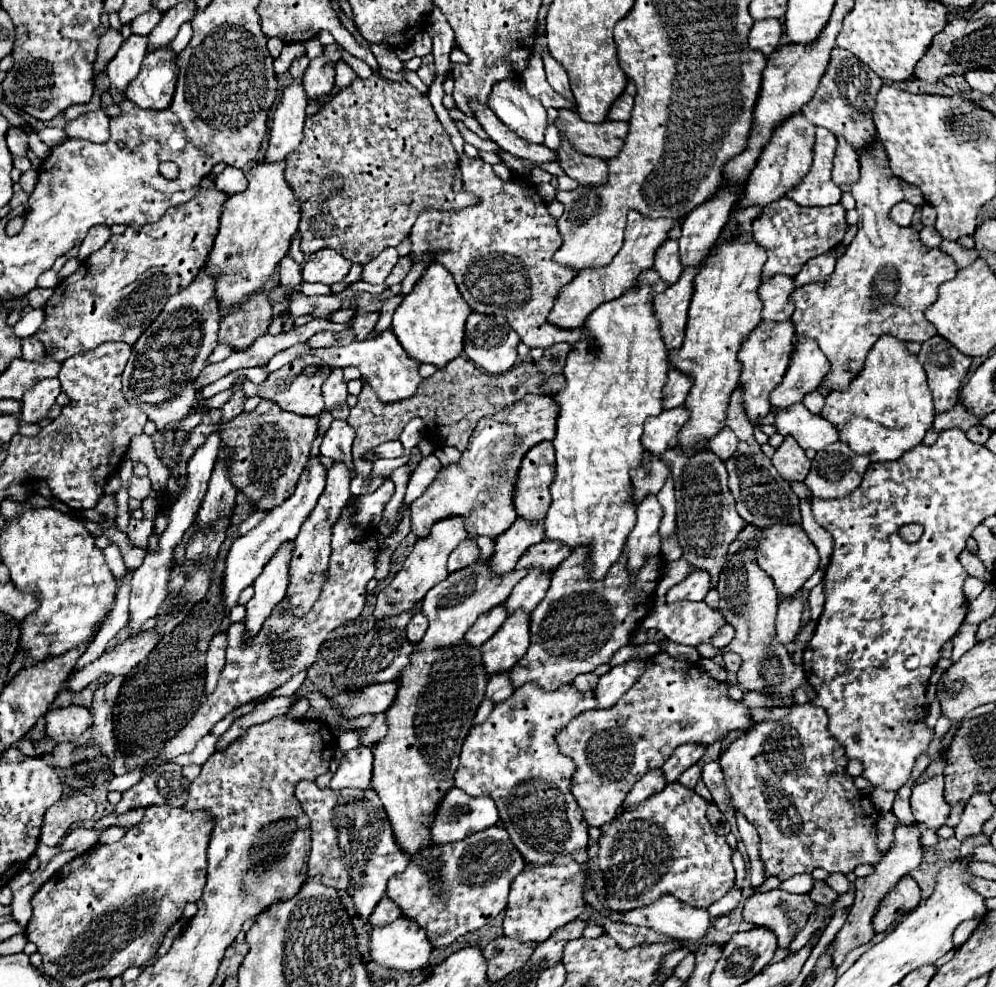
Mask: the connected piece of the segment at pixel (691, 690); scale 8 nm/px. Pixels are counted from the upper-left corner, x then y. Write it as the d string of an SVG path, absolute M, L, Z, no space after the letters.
M665 652L655 654L647 660L647 668L643 676L611 706L611 710L587 710L579 716L575 716L567 728L563 728L555 740L559 750L565 756L571 756L577 762L577 772L573 776L573 796L577 798L577 804L581 806L585 820L589 826L603 826L605 822L611 822L623 804L623 798L629 794L631 786L647 774L647 770L663 766L663 762L673 754L673 750L685 742L699 742L703 746L711 746L717 740L723 740L729 732L745 732L751 726L749 708L757 706L793 706L795 704L795 692L791 692L787 698L773 700L771 696L763 692L747 692L741 702L733 702L727 696L727 684L713 680L701 666L695 662L683 662L675 660Z

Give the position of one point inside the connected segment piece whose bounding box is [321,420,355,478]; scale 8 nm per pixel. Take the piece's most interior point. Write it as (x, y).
(336, 445)

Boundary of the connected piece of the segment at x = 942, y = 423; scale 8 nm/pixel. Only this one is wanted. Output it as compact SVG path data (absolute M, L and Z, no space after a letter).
M955 404L953 410L949 410L949 412L945 412L945 414L937 414L937 416L935 416L935 422L931 424L931 428L933 428L937 434L941 434L943 430L951 430L951 428L959 428L959 430L967 432L967 430L969 430L971 426L975 426L975 424L979 424L979 418L971 416L963 406Z

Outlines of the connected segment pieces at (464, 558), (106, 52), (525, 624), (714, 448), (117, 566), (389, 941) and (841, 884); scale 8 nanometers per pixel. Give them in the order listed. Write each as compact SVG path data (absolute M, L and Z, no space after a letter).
M463 540L449 556L449 562L447 562L447 570L449 572L455 572L455 570L461 570L473 562L477 562L479 558L479 548L475 544L475 540Z
M109 28L109 32L99 38L97 60L95 60L95 64L93 64L93 72L95 72L97 76L105 72L105 66L107 66L109 60L117 54L121 42L123 42L123 36L121 36L117 30L113 30L113 28Z
M519 610L511 614L503 626L483 646L483 664L491 674L511 670L529 648L529 614Z
M723 428L723 430L719 430L719 434L715 436L715 438L711 438L711 442L709 442L709 448L711 448L711 452L715 452L721 460L729 460L733 454L735 454L735 450L737 450L737 438L735 438L735 432L733 430L729 430L729 428Z
M111 542L103 552L105 552L107 564L109 564L109 568L111 568L115 580L117 580L117 590L119 590L119 584L121 584L121 580L123 580L125 574L127 574L127 568L125 568L125 562L123 562L123 558L121 558L121 552L119 552L117 544L113 544L113 542Z
M399 916L395 922L371 930L369 954L381 966L417 970L427 964L431 942L419 924L407 916Z
M831 874L827 878L827 884L835 890L835 892L849 892L851 886L849 886L849 880L843 876L843 874Z

